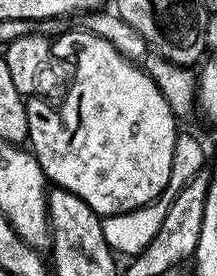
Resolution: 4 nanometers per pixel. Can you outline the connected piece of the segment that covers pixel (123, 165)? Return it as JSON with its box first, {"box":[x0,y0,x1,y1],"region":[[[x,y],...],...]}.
{"box":[27,29,178,217],"region":[[[73,29],[60,35],[54,39],[52,43],[52,51],[56,54],[57,59],[61,61],[69,61],[76,66],[76,76],[71,76],[70,86],[67,88],[66,94],[63,96],[64,104],[60,107],[60,115],[56,111],[51,111],[49,104],[39,97],[32,97],[27,100],[28,104],[28,137],[27,142],[30,144],[30,150],[36,156],[38,165],[44,171],[45,180],[49,184],[61,187],[63,191],[74,193],[78,197],[82,197],[82,201],[86,201],[86,205],[90,205],[90,209],[94,209],[94,213],[101,217],[109,215],[125,215],[128,211],[133,211],[139,207],[144,207],[147,203],[153,203],[166,189],[166,185],[170,181],[170,169],[172,168],[172,158],[174,157],[174,145],[176,144],[176,136],[178,134],[178,119],[172,114],[170,105],[167,104],[166,97],[159,91],[158,85],[149,75],[149,72],[142,66],[135,67],[133,60],[129,56],[120,52],[108,40],[104,40],[100,36],[92,35],[85,29]]]}

